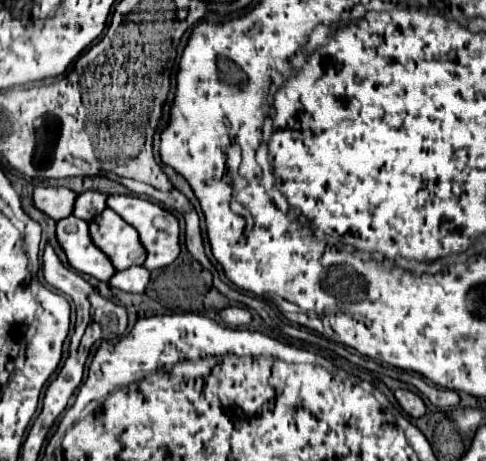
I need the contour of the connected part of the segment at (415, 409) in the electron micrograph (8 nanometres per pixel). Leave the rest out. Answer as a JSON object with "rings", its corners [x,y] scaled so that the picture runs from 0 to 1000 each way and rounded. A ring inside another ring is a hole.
{"rings":[[[813,846],[813,863],[842,902],[866,907],[874,898],[874,872],[866,868],[862,855],[854,855],[846,846]]]}

